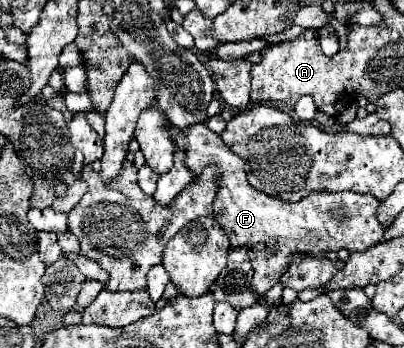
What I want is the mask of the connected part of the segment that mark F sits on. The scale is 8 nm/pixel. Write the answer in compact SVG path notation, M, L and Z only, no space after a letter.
M197 124L185 132L173 130L173 138L177 148L187 152L185 164L191 168L193 176L201 174L207 164L219 166L219 192L213 202L215 218L221 230L227 234L231 246L247 246L249 256L255 268L253 288L259 296L271 290L281 274L287 270L291 256L297 252L309 252L313 256L325 256L327 250L357 250L363 252L381 242L385 234L385 226L377 218L377 206L381 204L371 194L357 192L319 192L309 194L301 202L285 202L281 198L267 196L255 190L247 182L247 174L243 168L243 160L233 154L219 138L219 134L211 132L205 124Z

